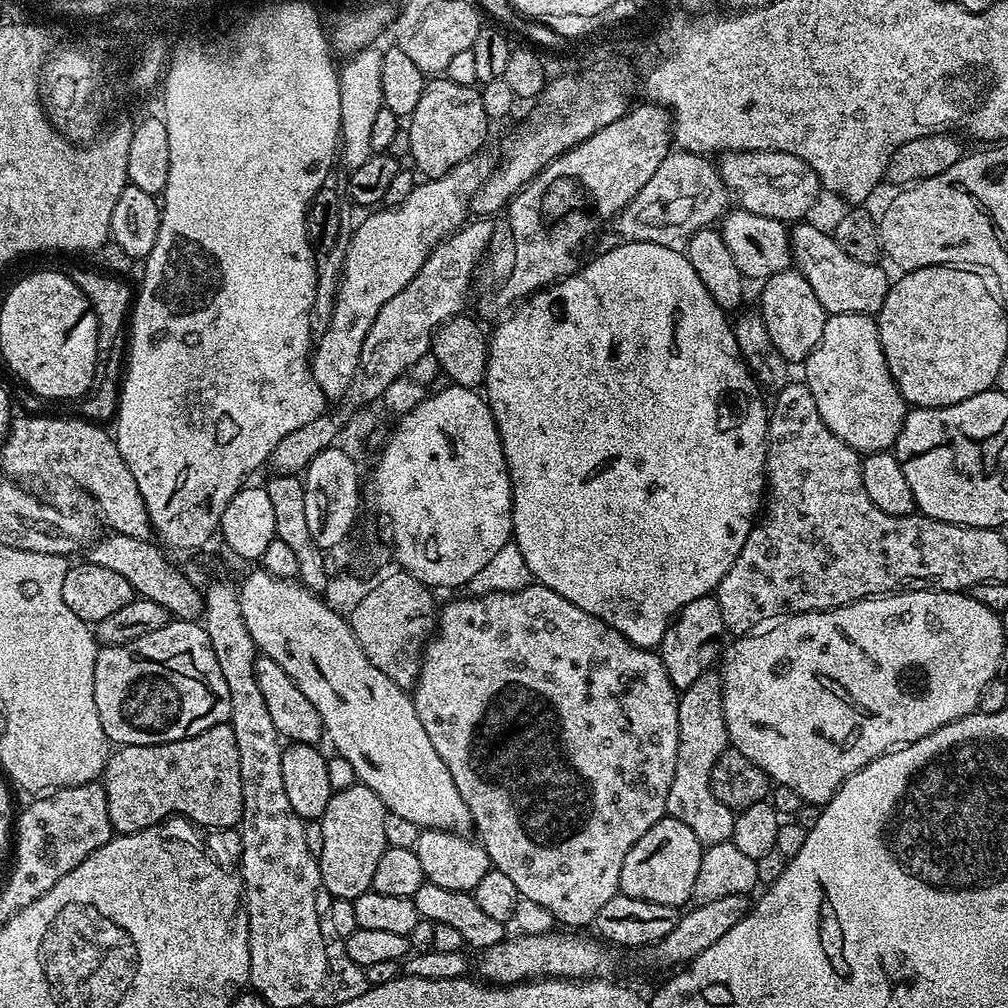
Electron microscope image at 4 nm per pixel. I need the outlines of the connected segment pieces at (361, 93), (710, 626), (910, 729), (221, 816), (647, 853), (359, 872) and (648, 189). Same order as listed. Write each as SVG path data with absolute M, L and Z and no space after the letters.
M373 46L360 52L351 53L348 60L339 69L340 73L340 139L339 151L344 156L345 169L362 166L366 158L374 153L370 146L370 129L374 127L374 118L378 110L384 107L382 98L382 58L383 51Z
M715 595L694 598L694 602L690 602L676 613L664 632L658 655L666 666L666 674L670 674L670 682L677 690L688 688L690 682L697 680L701 674L715 665L712 664L715 660L717 663L722 652L720 635L725 635L725 632L722 610L718 606Z
M894 592L867 600L855 600L853 604L830 608L826 612L798 612L768 627L772 626L765 632L757 631L733 639L736 641L729 648L727 645L723 653L724 717L728 742L731 747L746 754L754 766L763 770L773 785L790 786L790 790L802 797L808 806L827 804L842 782L846 782L846 778L865 768L874 758L910 742L918 742L918 738L926 738L926 734L934 734L934 730L976 711L978 694L982 694L982 686L986 686L986 682L997 679L998 658L1002 658L1006 651L1006 633L1002 630L999 615L986 610L982 602L974 602L974 598L964 592Z
M225 722L197 736L188 736L178 742L117 747L104 765L102 783L110 822L117 833L137 832L167 821L177 812L189 816L193 825L204 830L232 830L244 817L242 798L242 770L238 770L238 742L234 742L232 725Z
M665 815L663 820L650 826L650 830L646 830L646 834L642 834L634 846L630 846L626 862L622 862L620 892L630 898L658 902L662 906L680 908L687 905L692 898L694 878L698 878L698 866L703 853L704 848L698 838L694 838L690 826Z
M352 784L341 792L333 791L319 822L322 826L323 847L320 856L320 873L328 895L338 900L357 900L372 887L374 869L387 850L386 818L388 812L382 798L365 784Z
M672 150L666 158L662 158L662 166L654 170L650 182L638 190L635 198L621 210L611 221L610 227L616 231L617 241L629 244L630 242L654 242L655 244L679 245L687 241L699 228L715 225L729 211L730 191L720 177L715 163L710 162L707 155L698 152Z

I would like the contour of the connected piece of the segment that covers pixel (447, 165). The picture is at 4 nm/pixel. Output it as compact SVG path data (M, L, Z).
M432 78L425 83L422 98L418 98L418 106L407 117L406 127L410 134L409 157L416 163L415 171L421 177L435 178L479 153L476 151L488 140L490 121L482 107L479 87L458 86L458 82L447 78Z

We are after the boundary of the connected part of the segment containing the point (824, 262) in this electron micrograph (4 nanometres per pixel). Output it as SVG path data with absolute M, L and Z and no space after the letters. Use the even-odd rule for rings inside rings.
M796 222L790 228L791 263L795 271L801 272L810 282L810 290L822 302L828 314L866 314L879 313L882 302L890 287L890 276L880 269L879 263L867 264L850 258L842 246L838 246L835 235L823 232L807 222Z

